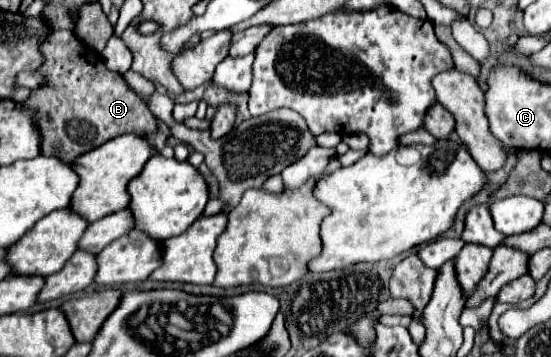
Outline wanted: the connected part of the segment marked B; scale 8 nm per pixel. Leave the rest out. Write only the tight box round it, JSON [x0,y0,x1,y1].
[21,30,159,164]

